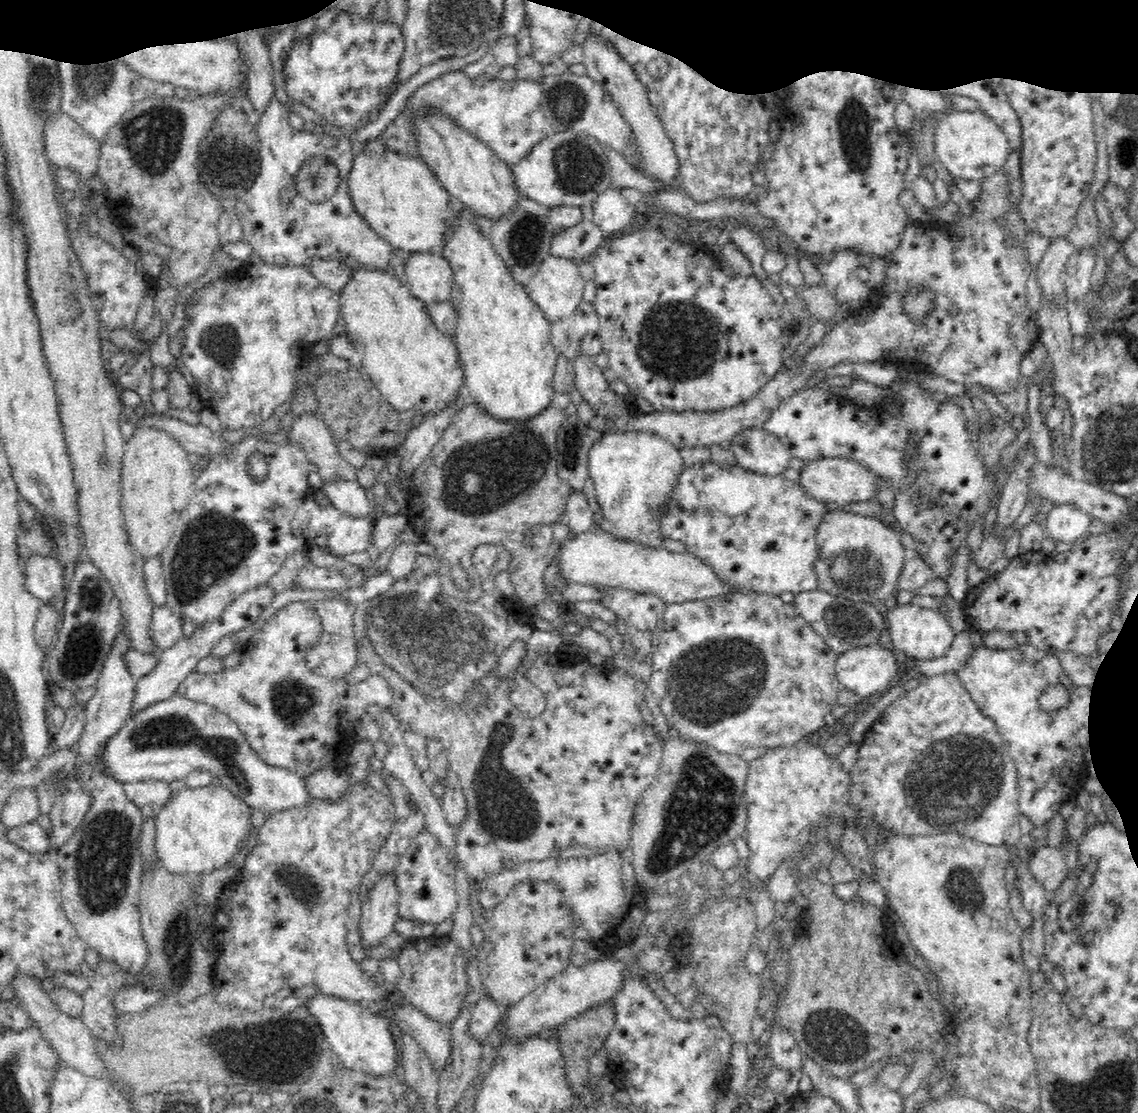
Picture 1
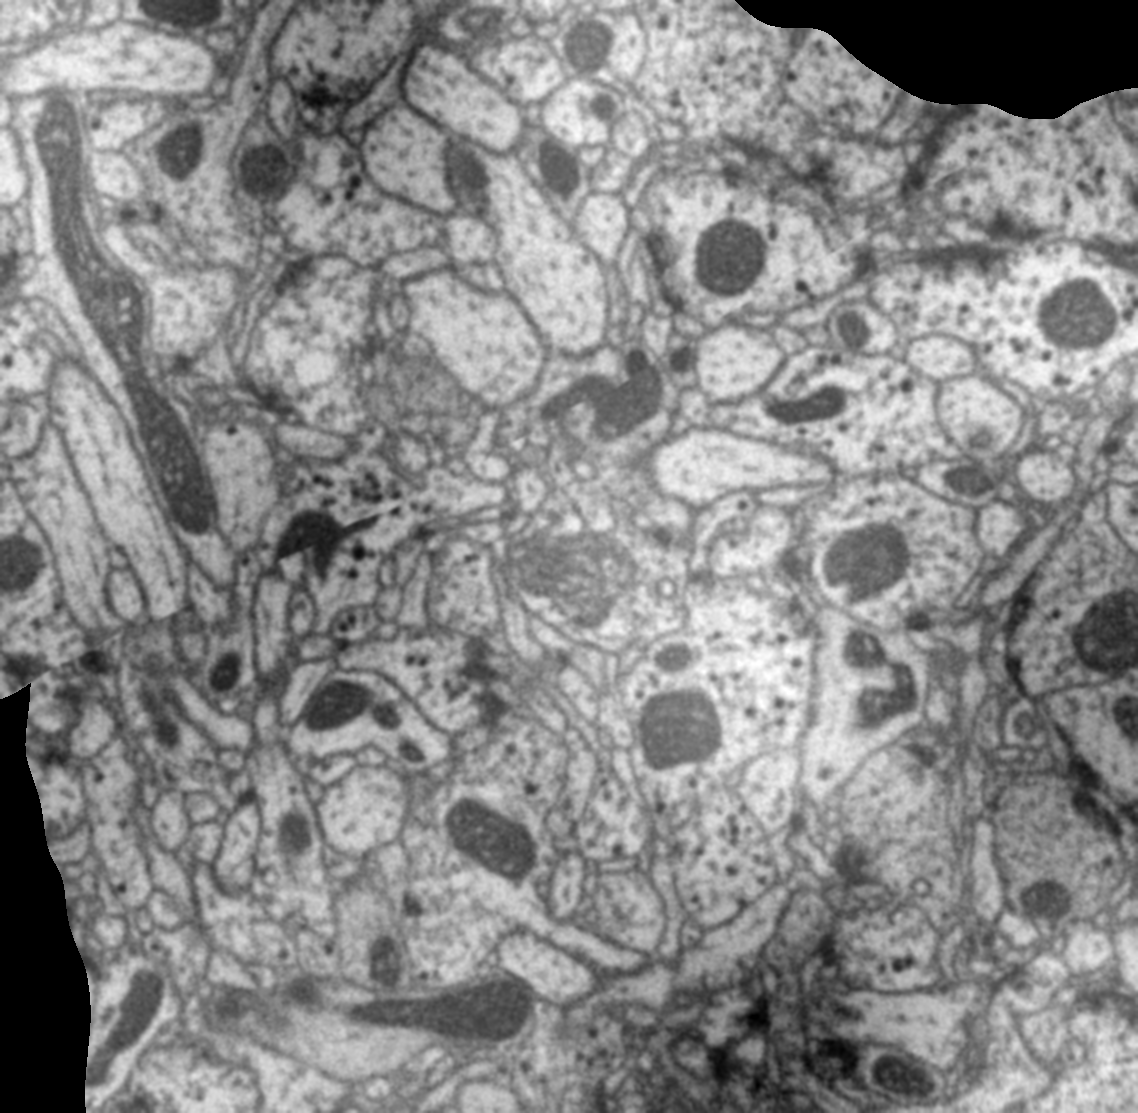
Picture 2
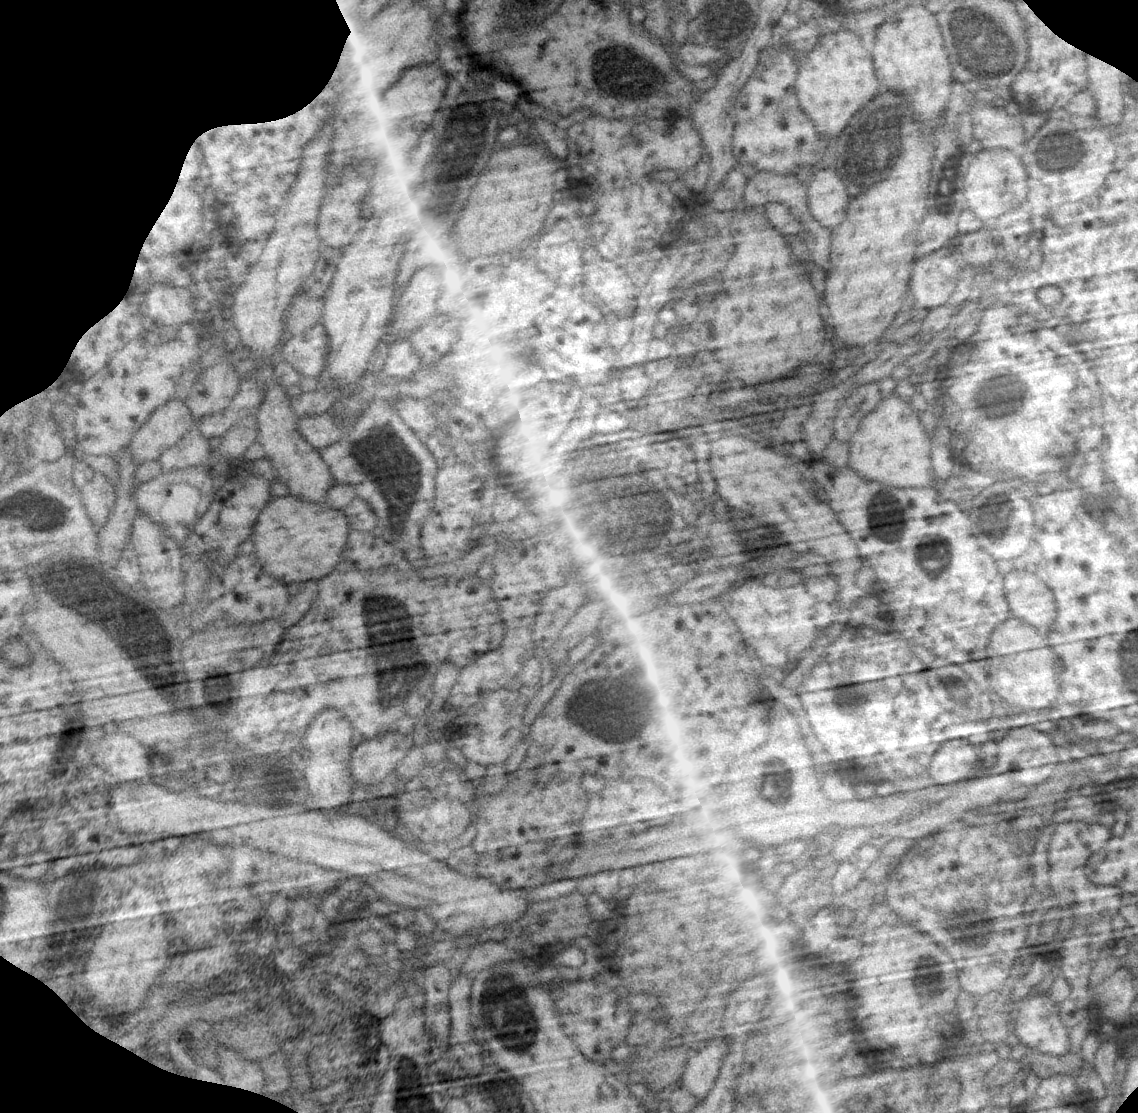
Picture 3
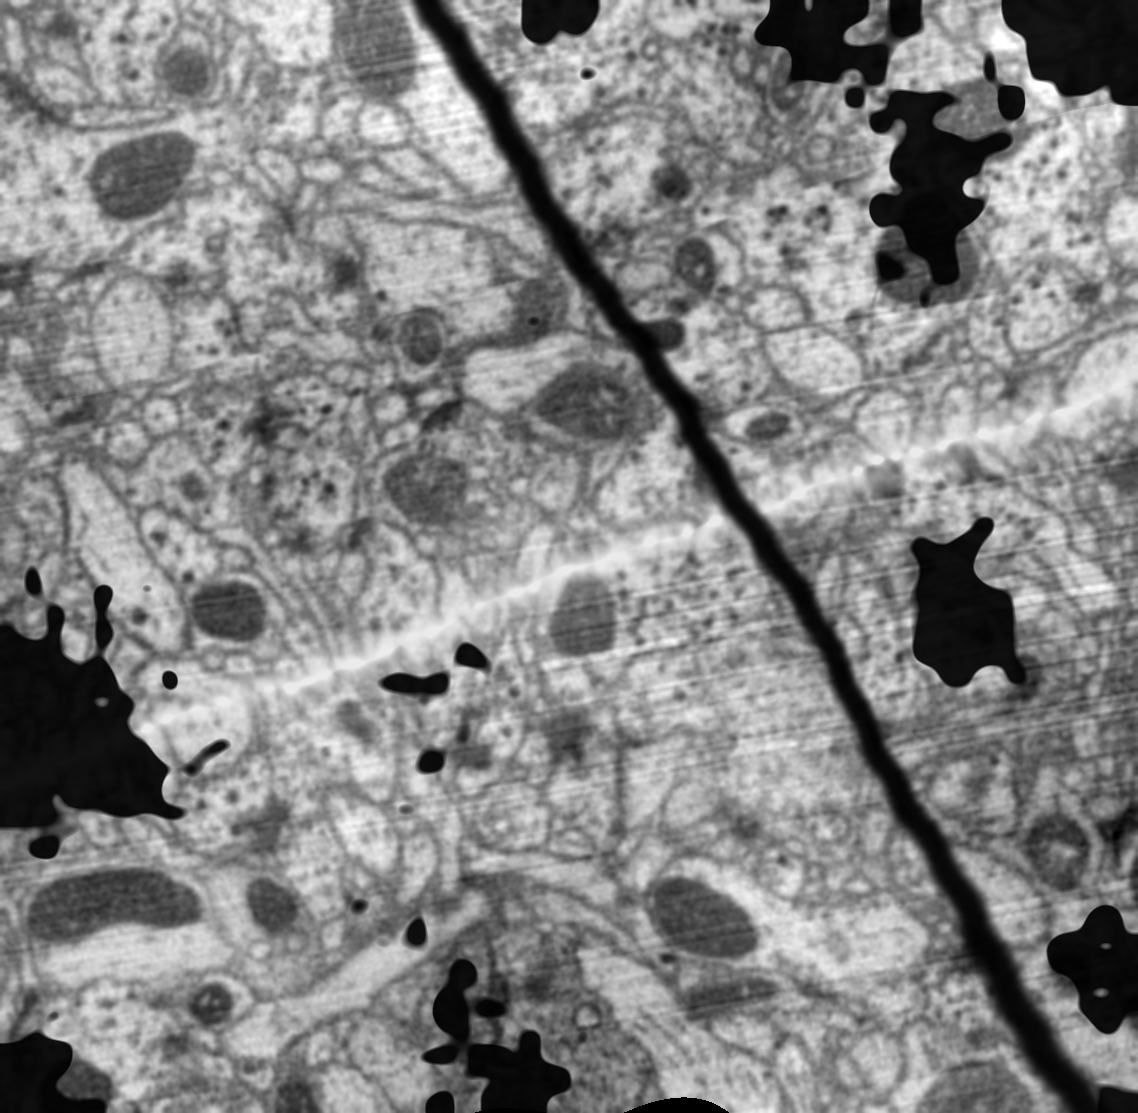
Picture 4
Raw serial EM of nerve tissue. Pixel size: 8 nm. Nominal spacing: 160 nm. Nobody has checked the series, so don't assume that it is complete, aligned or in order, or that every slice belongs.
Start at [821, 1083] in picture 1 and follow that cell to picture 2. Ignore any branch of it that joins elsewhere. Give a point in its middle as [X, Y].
[1020, 930]

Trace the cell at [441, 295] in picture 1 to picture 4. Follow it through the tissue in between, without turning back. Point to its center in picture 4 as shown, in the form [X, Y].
[383, 127]

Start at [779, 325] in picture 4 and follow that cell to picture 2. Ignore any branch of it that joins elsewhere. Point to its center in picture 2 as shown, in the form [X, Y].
[942, 358]

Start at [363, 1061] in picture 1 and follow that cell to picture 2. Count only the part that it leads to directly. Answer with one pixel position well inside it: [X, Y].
[554, 975]

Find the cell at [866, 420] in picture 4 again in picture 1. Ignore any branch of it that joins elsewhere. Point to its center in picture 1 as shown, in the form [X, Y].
[921, 632]

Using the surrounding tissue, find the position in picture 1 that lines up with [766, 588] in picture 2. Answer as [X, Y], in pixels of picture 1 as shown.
[612, 683]

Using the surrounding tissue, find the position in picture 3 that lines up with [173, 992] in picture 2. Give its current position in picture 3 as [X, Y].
[59, 543]

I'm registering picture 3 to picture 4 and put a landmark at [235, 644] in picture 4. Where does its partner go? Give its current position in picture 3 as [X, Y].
[373, 497]

